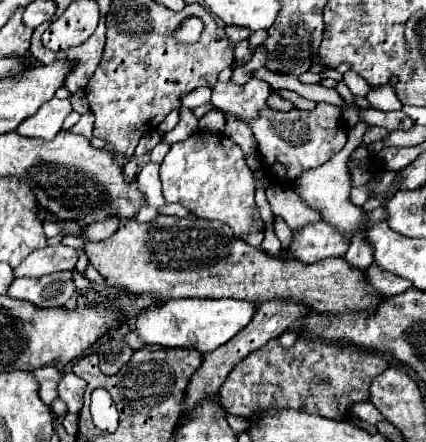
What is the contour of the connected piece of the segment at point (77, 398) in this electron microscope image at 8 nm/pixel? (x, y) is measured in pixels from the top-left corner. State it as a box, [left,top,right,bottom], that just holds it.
[58,373,86,413]

